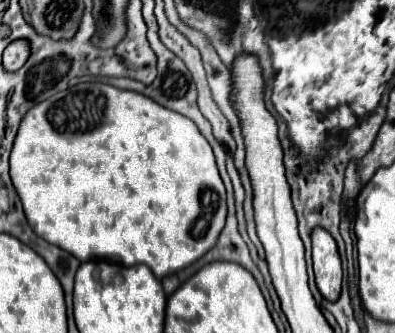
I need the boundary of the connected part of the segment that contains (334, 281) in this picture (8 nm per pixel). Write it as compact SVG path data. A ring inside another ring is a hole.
M311 229L313 241L313 271L315 283L327 301L337 301L341 293L341 257L335 239L323 229Z

